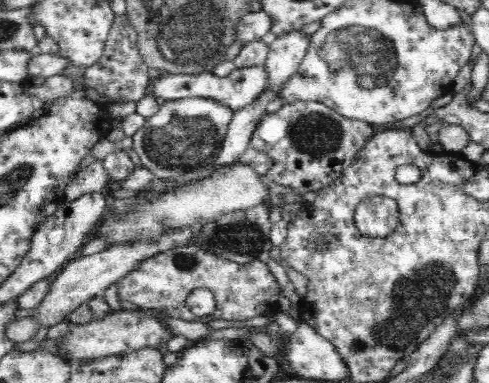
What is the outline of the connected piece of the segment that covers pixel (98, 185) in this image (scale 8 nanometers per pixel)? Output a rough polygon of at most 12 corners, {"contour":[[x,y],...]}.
{"contour":[[95,160],[64,190],[72,202],[84,193],[107,192],[109,172]]}

